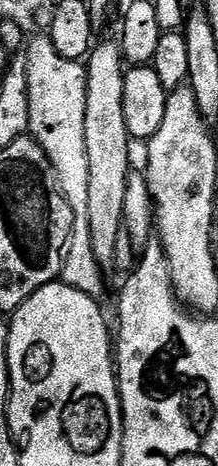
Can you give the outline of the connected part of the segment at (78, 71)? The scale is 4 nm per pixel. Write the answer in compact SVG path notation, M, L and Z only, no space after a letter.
M50 37L30 39L26 47L27 75L27 111L29 112L29 134L45 152L45 156L53 164L55 175L59 181L59 190L69 200L69 208L73 208L75 223L71 229L71 241L67 244L63 260L61 281L69 288L77 288L77 292L85 292L85 296L96 300L102 299L103 278L105 271L97 264L93 256L93 244L89 240L89 156L85 152L85 104L87 103L87 67L82 61L66 58L53 48Z

